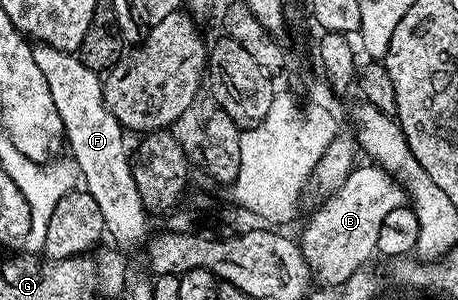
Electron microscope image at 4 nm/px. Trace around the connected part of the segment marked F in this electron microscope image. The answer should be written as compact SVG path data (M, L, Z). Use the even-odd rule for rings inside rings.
M42 45L33 46L33 61L37 61L46 83L49 84L49 93L53 93L53 105L57 105L57 113L61 113L65 143L71 146L70 158L81 176L82 186L93 197L93 201L97 201L97 206L101 208L106 234L109 239L111 235L112 241L115 242L112 244L119 249L135 247L139 242L142 244L148 238L147 219L149 219L149 212L143 207L141 193L137 193L137 181L133 181L129 147L127 151L127 143L123 140L125 128L119 124L117 117L113 117L113 113L103 100L103 79L100 73L94 72L93 69L87 69L79 60L78 54Z

